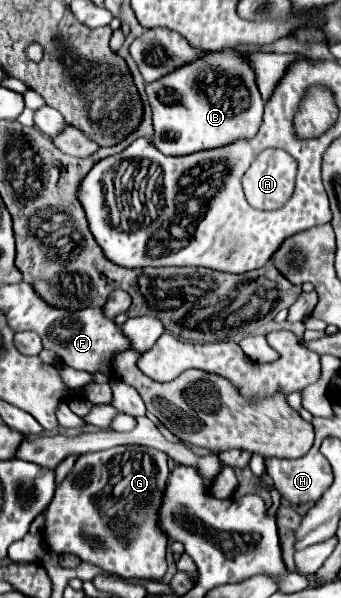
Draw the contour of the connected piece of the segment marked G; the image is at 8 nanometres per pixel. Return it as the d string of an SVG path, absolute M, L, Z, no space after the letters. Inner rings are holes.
M117 446L111 450L101 452L89 452L77 458L73 470L69 476L57 486L55 496L47 508L45 514L45 542L57 552L71 552L77 554L81 560L91 562L95 566L101 566L107 572L115 572L123 578L149 578L149 580L161 580L167 572L165 552L167 552L167 538L163 532L157 532L157 508L161 504L161 496L167 484L169 468L167 468L167 454L165 452L153 452L151 458L143 460L143 448L133 446ZM87 528L87 532L101 536L107 544L107 548L91 548L83 538L81 532Z

